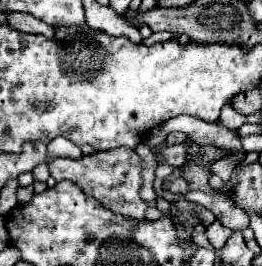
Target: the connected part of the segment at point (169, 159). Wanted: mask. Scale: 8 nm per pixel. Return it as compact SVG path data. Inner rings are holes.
M187 138L183 144L177 144L177 146L167 146L163 152L157 154L157 160L173 166L183 166L187 162L187 148L191 144L195 144L193 138Z

